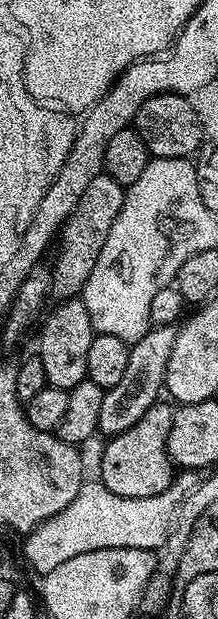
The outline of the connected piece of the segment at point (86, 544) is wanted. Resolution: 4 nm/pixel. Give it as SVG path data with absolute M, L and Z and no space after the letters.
M179 470L170 487L164 489L164 493L156 493L156 497L120 497L100 481L83 482L80 493L76 493L68 509L60 509L56 517L48 517L48 521L25 536L22 555L27 565L35 571L35 576L41 577L52 573L52 569L63 561L96 549L140 549L154 553L167 540L176 505L199 480L199 472Z

